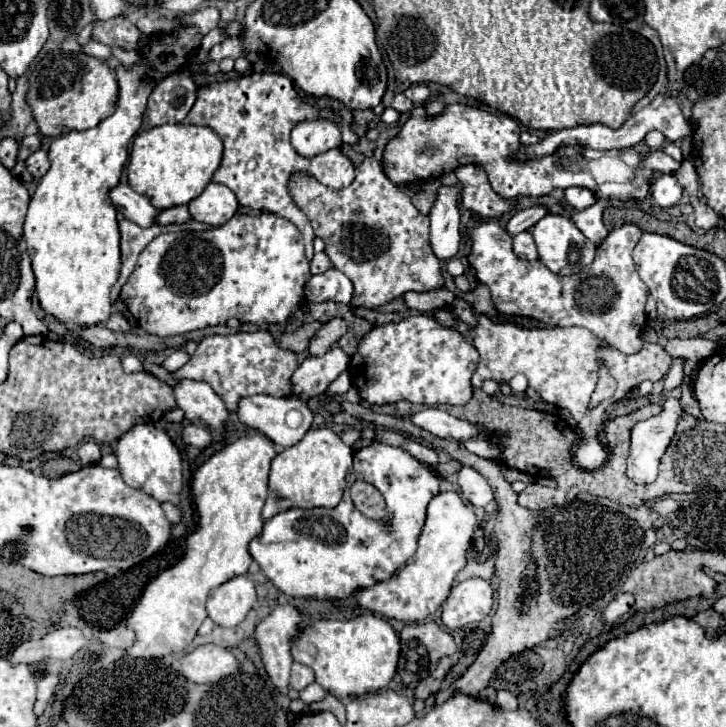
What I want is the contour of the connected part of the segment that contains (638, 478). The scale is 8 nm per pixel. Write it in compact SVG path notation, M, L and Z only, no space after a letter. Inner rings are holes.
M667 398L661 414L637 422L631 430L631 454L627 458L627 478L635 484L653 484L657 480L659 460L675 430L675 422L683 414L679 400Z

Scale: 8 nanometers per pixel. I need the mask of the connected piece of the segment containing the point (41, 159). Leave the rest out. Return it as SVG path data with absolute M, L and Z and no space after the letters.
M45 150L33 152L33 154L27 158L25 164L27 164L29 174L35 178L35 182L39 182L39 180L47 174L47 170L49 170L49 158L47 158L47 152L45 152Z

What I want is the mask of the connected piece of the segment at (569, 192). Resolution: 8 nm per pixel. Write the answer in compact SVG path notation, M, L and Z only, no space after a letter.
M567 188L563 192L563 198L565 198L567 204L571 204L577 210L583 210L583 208L597 202L595 194L591 194L591 190L587 190L587 188Z

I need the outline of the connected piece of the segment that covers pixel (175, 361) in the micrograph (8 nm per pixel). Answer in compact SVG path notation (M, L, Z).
M177 350L177 352L173 352L173 354L163 362L163 366L165 366L169 372L175 372L175 370L179 370L181 366L185 366L187 360L189 360L189 354L187 354L185 350Z

